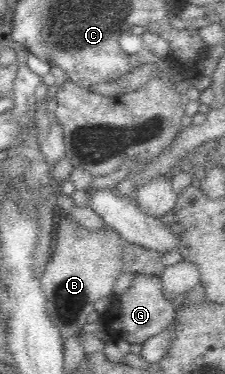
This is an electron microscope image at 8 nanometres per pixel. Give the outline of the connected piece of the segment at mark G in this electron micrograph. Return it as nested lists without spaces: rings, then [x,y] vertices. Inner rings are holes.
[[[136,274],[127,290],[113,296],[111,308],[100,317],[110,340],[121,339],[130,345],[143,344],[147,338],[160,334],[175,322],[175,307],[160,282],[157,275]]]

